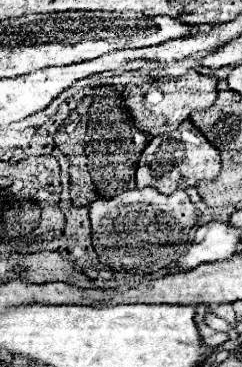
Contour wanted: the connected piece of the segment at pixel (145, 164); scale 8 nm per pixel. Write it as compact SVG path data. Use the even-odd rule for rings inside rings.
M186 119L184 123L178 125L178 129L174 129L172 133L162 133L160 137L152 137L150 145L144 147L136 169L136 187L144 189L150 185L154 189L160 189L160 193L172 193L176 189L196 187L198 181L216 179L218 175L220 175L220 151L202 133L198 133L198 129L192 125L192 119Z

